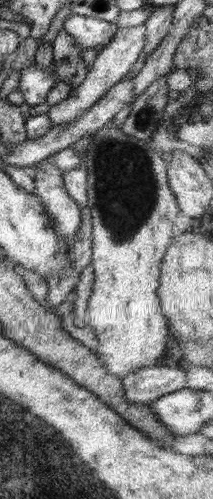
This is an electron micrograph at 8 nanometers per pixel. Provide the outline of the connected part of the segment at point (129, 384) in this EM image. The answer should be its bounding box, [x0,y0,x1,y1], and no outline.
[122,363,186,405]

